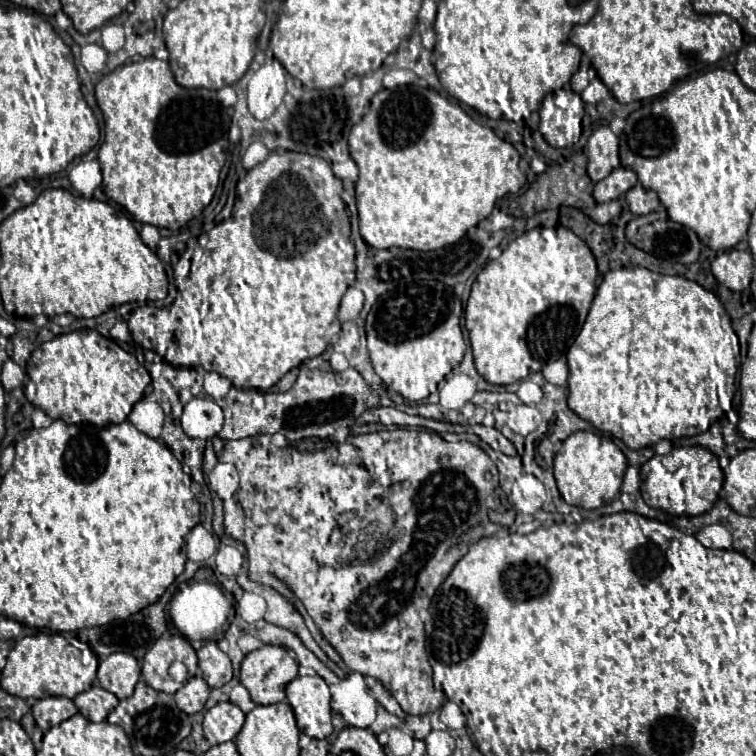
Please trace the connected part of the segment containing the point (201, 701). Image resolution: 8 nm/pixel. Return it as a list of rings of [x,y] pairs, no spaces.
[[[194,676],[190,678],[176,694],[174,694],[174,700],[176,704],[180,706],[180,710],[184,710],[186,714],[196,714],[204,708],[206,700],[208,700],[208,694],[210,694],[210,688],[208,684],[204,682],[204,678],[200,676]]]

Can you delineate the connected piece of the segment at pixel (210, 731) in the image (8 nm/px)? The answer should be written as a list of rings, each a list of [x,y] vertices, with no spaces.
[[[218,702],[204,714],[204,738],[210,746],[234,740],[244,724],[244,712],[232,702]]]

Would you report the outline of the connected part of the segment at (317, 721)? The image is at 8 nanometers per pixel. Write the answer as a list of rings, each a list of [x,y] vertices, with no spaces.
[[[298,676],[286,686],[286,700],[292,712],[298,712],[298,728],[310,738],[328,738],[332,734],[330,690],[320,676]]]

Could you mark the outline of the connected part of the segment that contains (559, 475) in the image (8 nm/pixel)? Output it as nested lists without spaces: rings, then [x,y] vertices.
[[[576,432],[562,442],[562,448],[554,458],[554,476],[560,494],[568,504],[592,510],[612,502],[612,498],[620,492],[626,466],[626,456],[608,436],[598,436],[594,432]]]

